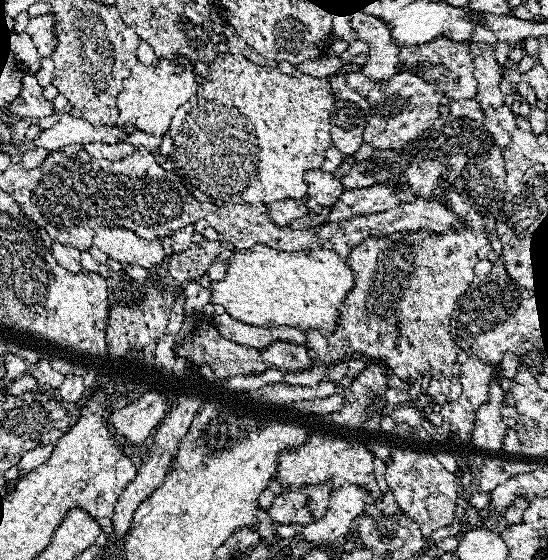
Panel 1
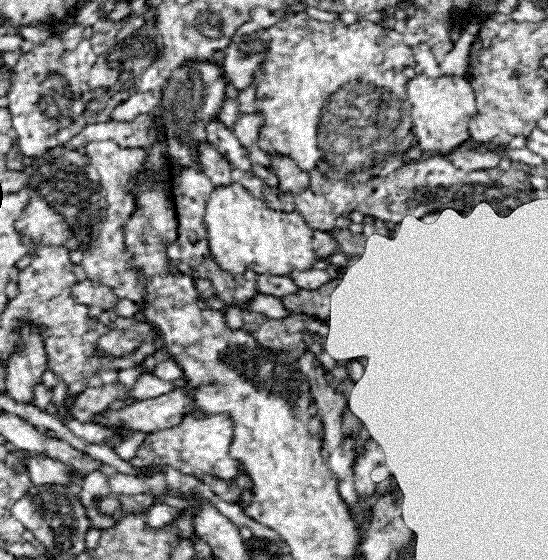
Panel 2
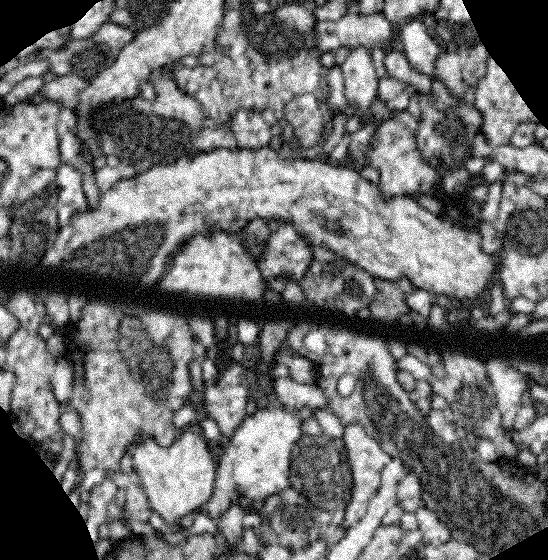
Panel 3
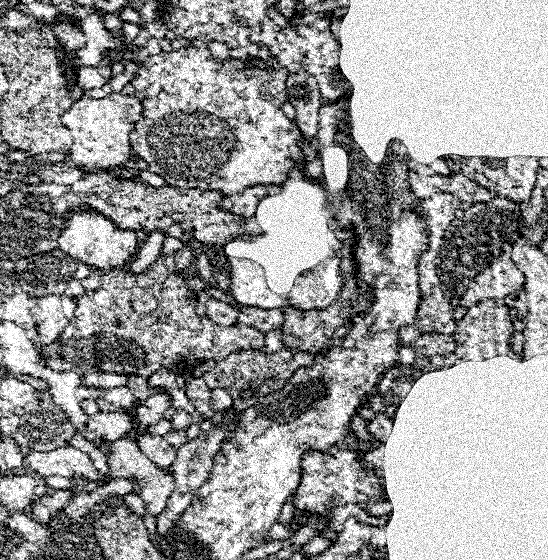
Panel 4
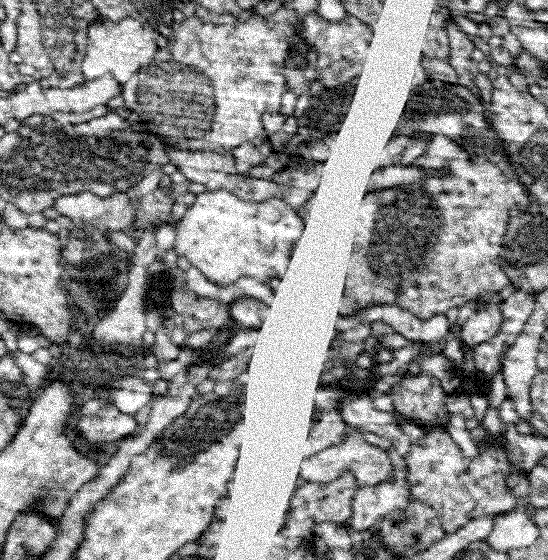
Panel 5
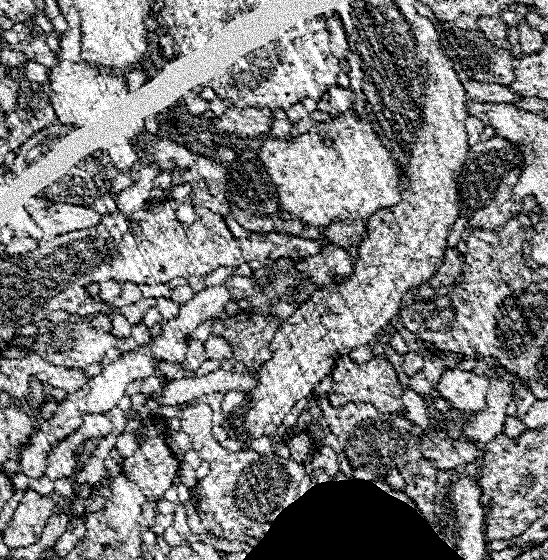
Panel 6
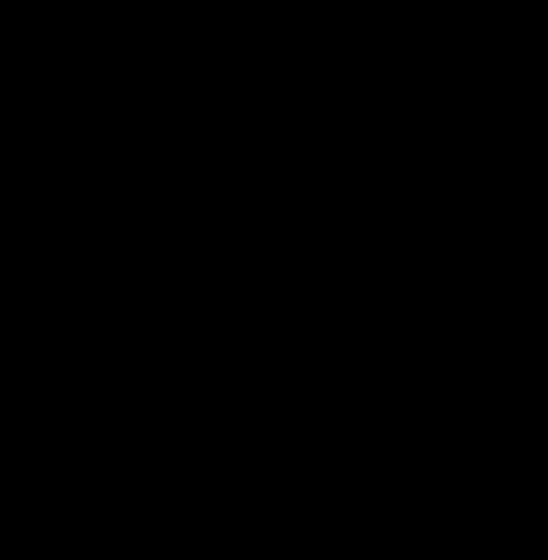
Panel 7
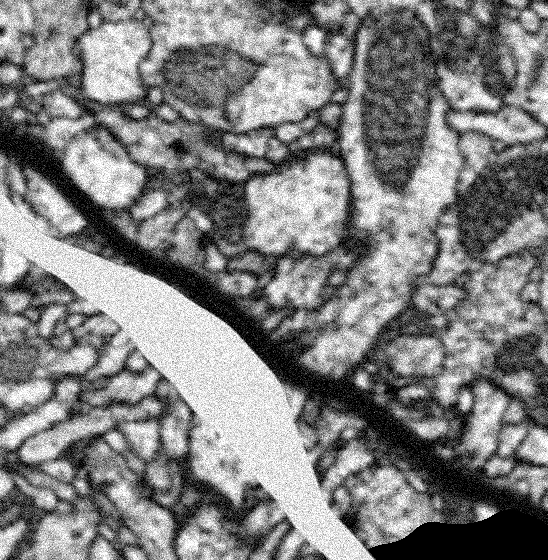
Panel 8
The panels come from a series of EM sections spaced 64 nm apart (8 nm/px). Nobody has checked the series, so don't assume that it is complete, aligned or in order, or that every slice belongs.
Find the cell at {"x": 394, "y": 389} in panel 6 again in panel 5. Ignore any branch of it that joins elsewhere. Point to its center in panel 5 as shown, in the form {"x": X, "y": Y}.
{"x": 371, "y": 464}

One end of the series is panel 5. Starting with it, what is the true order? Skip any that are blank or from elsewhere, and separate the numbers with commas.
5, 1, 2, 4, 8, 3, 6

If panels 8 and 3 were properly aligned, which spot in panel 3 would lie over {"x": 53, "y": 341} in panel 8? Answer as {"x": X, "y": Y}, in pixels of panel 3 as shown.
{"x": 439, "y": 379}

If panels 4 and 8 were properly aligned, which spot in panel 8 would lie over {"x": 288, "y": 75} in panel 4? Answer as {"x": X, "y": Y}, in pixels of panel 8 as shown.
{"x": 323, "y": 8}

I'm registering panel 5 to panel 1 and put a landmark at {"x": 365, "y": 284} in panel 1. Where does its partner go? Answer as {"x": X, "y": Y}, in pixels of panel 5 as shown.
{"x": 368, "y": 245}

